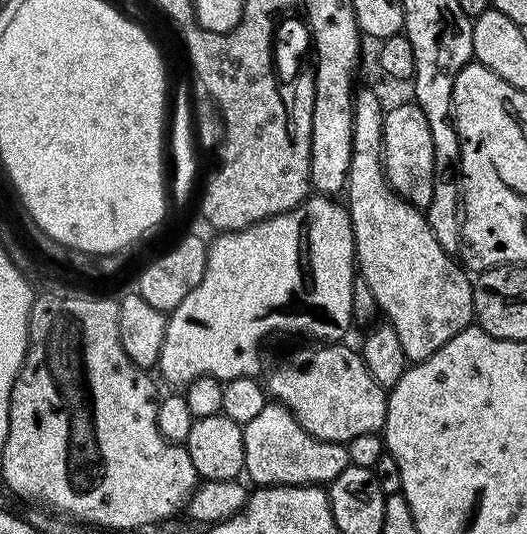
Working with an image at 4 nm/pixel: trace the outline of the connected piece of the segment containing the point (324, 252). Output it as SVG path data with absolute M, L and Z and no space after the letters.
M310 196L305 202L301 202L295 210L289 210L283 214L277 214L271 218L266 218L262 222L257 222L254 226L249 226L243 230L227 230L217 235L215 242L209 243L206 251L206 267L204 276L188 296L184 296L184 301L169 311L166 323L166 335L164 344L160 348L158 357L157 373L160 372L170 382L185 384L196 380L200 376L212 376L229 380L231 378L248 378L257 375L258 369L262 366L262 358L258 355L258 349L262 346L262 341L269 334L274 334L277 330L283 330L286 334L307 334L314 340L325 340L327 343L334 344L349 332L350 326L354 322L352 308L352 282L356 271L356 255L354 252L354 233L350 223L349 209L341 201L335 200L330 196Z

